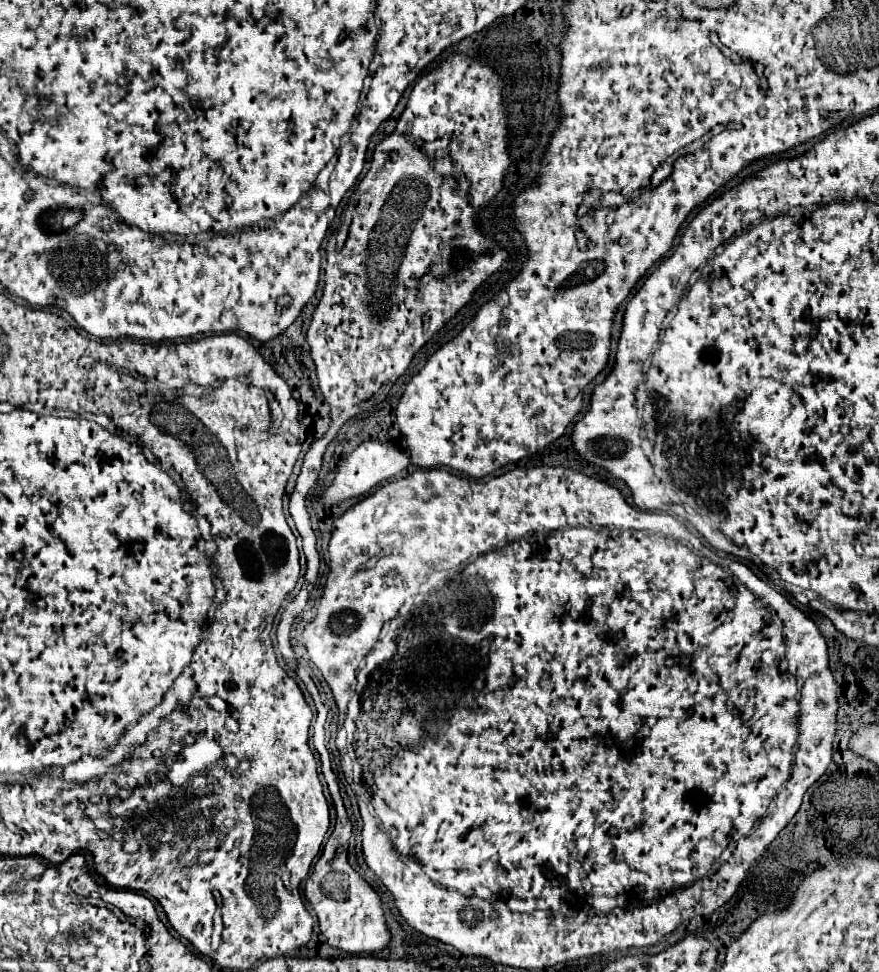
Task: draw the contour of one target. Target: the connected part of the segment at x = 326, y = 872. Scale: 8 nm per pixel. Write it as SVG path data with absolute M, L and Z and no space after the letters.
M306 685L306 689L311 693L311 697L315 701L315 707L317 707L317 719L315 719L315 725L313 725L313 747L319 753L321 771L323 771L323 777L325 777L327 787L331 791L331 797L333 797L333 803L335 803L335 811L337 811L337 819L335 819L335 829L329 835L319 859L315 861L303 891L305 891L307 901L315 909L317 919L319 919L319 929L321 929L321 933L325 935L325 939L327 939L327 943L331 947L337 947L337 949L347 951L347 953L379 951L379 949L387 947L387 943L391 939L391 933L389 933L387 923L385 923L385 915L383 915L383 909L381 909L379 895L347 863L347 843L349 843L349 837L351 837L351 821L349 821L349 815L347 815L347 811L343 807L339 785L337 785L335 775L331 771L329 753L325 749L323 725L325 725L327 709L325 709L325 705L321 701L316 685Z

